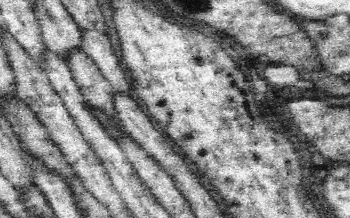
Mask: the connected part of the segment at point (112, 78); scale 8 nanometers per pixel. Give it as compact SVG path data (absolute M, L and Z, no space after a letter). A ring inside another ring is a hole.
M84 32L82 35L82 49L96 63L102 75L113 88L114 95L131 98L131 85L125 69L121 67L119 57L113 52L109 38L97 32Z

